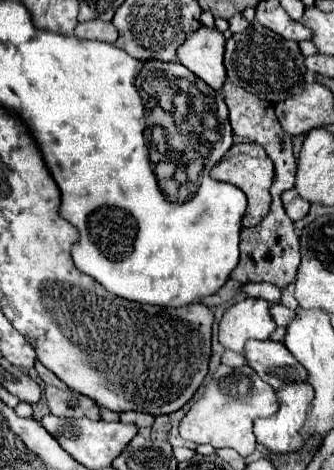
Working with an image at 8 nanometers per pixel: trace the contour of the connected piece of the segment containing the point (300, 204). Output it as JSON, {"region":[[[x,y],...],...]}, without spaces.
{"region":[[[295,189],[285,191],[285,193],[281,195],[281,199],[283,199],[285,213],[289,215],[291,221],[299,221],[299,219],[303,219],[303,217],[307,215],[307,211],[309,211],[309,203],[307,203],[305,199],[301,199],[299,193],[297,193]]]}

